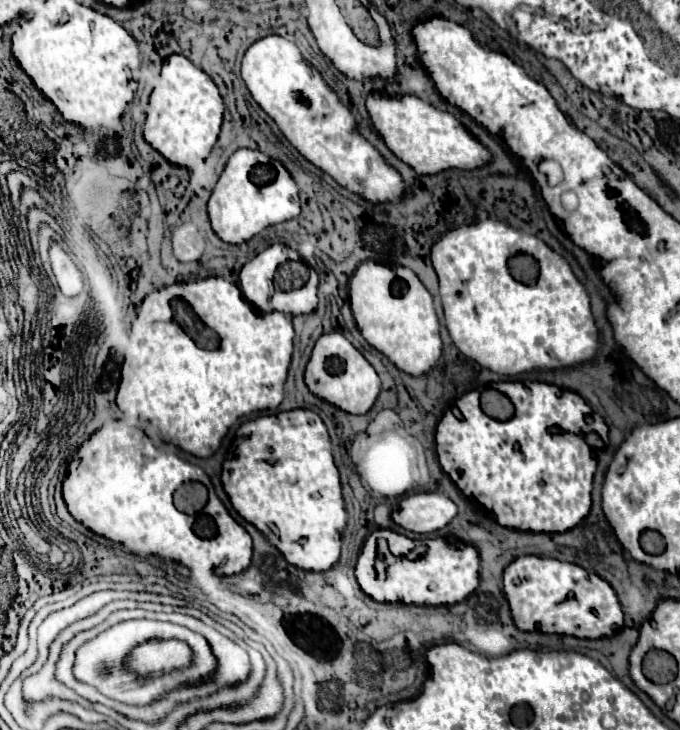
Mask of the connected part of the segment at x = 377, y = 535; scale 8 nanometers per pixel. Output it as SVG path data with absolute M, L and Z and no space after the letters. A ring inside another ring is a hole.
M380 528L374 530L366 538L362 554L358 556L358 564L356 564L356 578L360 588L378 602L402 602L416 606L442 606L442 604L462 602L478 588L478 568L480 568L478 550L472 544L464 544L460 540L446 540L446 542L450 546L446 546L444 540L440 538L438 542L426 542L428 550L416 560L410 560L408 552L416 546L414 540L408 540L406 536L398 536L390 530L380 530ZM380 538L388 540L388 550L396 558L396 562L386 564L382 572L376 570L380 562L380 550L378 550Z

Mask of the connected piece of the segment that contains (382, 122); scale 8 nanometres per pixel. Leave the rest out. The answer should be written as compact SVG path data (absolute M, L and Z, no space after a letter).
M370 94L366 106L380 138L398 158L410 164L416 174L438 174L450 168L476 170L494 160L492 152L474 138L460 120L456 120L450 112L438 110L430 102L420 100L418 96L390 98Z

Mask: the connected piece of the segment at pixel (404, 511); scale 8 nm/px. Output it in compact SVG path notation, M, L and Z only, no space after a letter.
M418 492L406 496L392 510L392 520L398 526L420 534L444 528L454 516L456 506L442 492Z

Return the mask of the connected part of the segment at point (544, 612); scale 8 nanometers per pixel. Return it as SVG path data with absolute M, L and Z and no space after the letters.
M520 556L504 570L504 594L516 626L524 632L538 630L544 634L594 640L612 636L624 626L622 608L612 586L576 564L540 556Z

